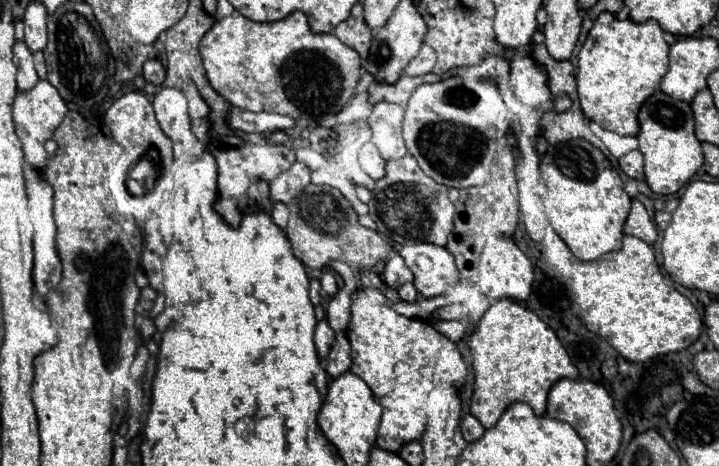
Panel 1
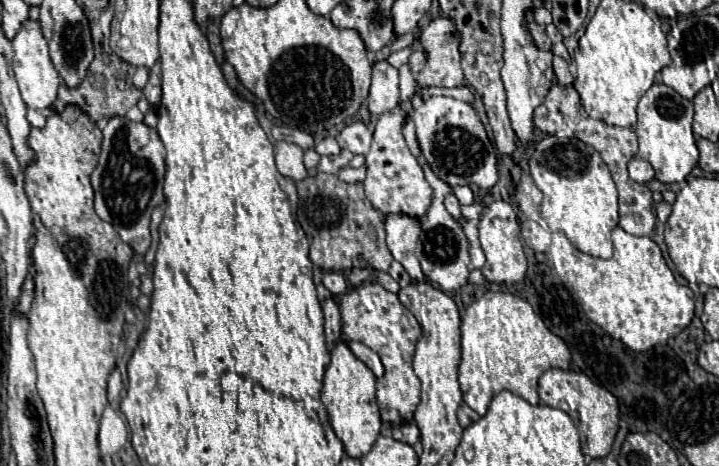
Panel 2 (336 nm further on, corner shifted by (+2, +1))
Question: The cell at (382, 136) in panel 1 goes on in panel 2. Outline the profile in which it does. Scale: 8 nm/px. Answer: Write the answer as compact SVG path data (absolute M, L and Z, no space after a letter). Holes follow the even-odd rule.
M388 59L374 61L372 71L372 85L370 85L370 97L368 97L368 109L374 115L382 115L386 111L392 111L400 101L400 89L398 89L398 69L394 69Z

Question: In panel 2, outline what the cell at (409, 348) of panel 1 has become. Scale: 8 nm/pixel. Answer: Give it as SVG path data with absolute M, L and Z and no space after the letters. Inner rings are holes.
M366 281L340 299L342 313L342 331L350 341L360 341L376 351L386 369L384 377L376 381L376 397L380 405L380 415L384 423L408 423L414 419L414 411L420 403L420 381L412 371L412 355L422 329L414 315L398 301L394 293L388 293L378 283Z

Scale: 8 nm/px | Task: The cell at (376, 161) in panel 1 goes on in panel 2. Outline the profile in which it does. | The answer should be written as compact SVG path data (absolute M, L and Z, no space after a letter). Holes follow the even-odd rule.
M356 121L346 125L342 133L336 137L336 141L340 143L342 149L348 149L356 155L368 155L372 143L372 131L362 121Z

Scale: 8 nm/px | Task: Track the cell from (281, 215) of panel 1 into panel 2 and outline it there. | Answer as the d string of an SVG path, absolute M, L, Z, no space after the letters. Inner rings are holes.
M278 141L276 143L276 167L282 175L300 181L306 177L306 167L302 163L302 149L294 143L288 141Z

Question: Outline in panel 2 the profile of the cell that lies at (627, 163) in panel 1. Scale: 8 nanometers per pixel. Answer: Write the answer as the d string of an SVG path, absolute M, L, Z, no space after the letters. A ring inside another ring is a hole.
M634 157L628 165L628 171L630 171L630 177L636 181L636 183L648 183L650 179L654 179L654 169L648 161L644 159L638 159Z

